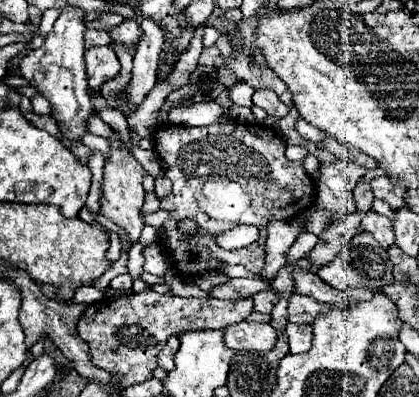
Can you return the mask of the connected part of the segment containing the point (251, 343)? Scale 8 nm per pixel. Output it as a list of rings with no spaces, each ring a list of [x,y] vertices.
[[[239,322],[223,332],[225,344],[233,350],[271,350],[277,342],[275,328],[261,322]]]

